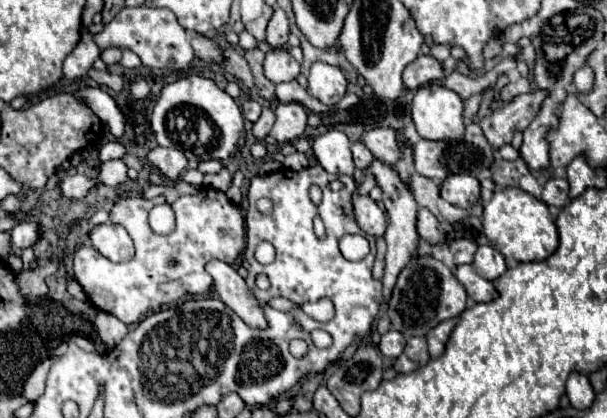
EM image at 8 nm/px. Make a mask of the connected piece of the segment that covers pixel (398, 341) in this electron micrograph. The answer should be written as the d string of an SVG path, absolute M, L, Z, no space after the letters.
M389 331L381 337L381 343L379 343L379 351L385 355L385 357L391 357L391 359L397 359L405 349L405 337L399 333L399 331Z

